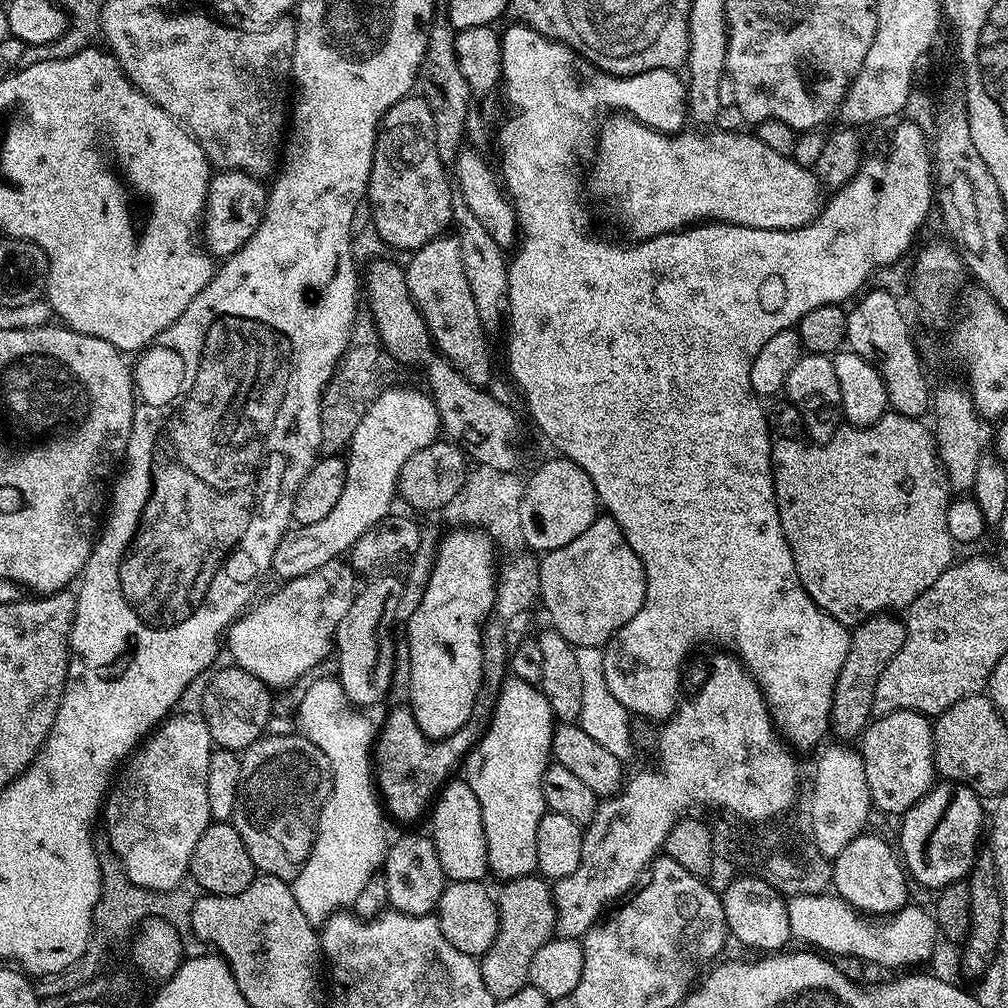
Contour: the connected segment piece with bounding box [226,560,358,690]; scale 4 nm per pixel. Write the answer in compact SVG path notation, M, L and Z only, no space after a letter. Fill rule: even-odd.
M332 560L310 574L281 583L281 588L265 600L257 599L243 615L232 621L226 632L226 648L236 659L233 660L235 667L254 674L254 678L276 690L283 690L300 676L309 675L313 671L311 668L318 667L333 651L338 622L346 618L358 591L356 579L358 576L351 563Z

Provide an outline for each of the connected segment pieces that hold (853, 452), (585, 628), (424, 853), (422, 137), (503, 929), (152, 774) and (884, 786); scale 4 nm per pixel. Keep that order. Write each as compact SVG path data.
M783 402L776 409L767 413L768 427L772 433L772 484L776 488L776 509L780 525L784 531L786 542L792 551L792 557L798 570L798 578L810 594L810 598L830 618L834 618L843 624L845 628L851 630L856 625L868 620L872 616L883 613L885 610L896 610L900 608L906 610L934 582L943 574L947 568L952 567L954 557L954 545L950 538L950 530L946 530L946 510L950 503L950 489L944 474L944 469L940 466L940 457L936 455L936 437L928 428L915 416L903 416L894 411L887 411L884 417L878 422L874 422L868 428L857 428L855 426L842 426L830 438L830 442L817 444L808 435L800 418L800 412L791 402Z
M597 515L596 521L574 542L566 542L553 552L545 552L539 557L540 570L540 598L539 603L544 604L548 616L552 619L551 627L559 632L562 638L566 638L576 648L598 648L607 645L615 636L618 629L626 626L638 610L642 610L646 598L646 574L638 554L626 542L626 534L618 526L618 522L610 515Z
M412 832L409 836L400 836L391 841L388 855L384 857L384 863L382 865L382 879L386 882L386 894L388 895L388 908L394 912L401 912L402 914L410 914L411 916L426 916L432 913L435 913L436 904L442 898L442 894L444 893L444 886L446 883L446 877L444 875L444 871L442 870L442 862L438 862L438 854L436 853L436 847L434 846L434 842L432 841L431 835L424 834L424 836L419 836L418 833Z
M419 94L403 96L398 103L390 106L384 121L380 123L379 132L376 133L376 149L372 155L372 169L366 193L366 204L372 207L370 221L377 228L385 245L392 247L393 244L396 248L409 250L421 248L436 237L445 235L447 228L444 227L453 223L451 207L446 206L446 198L451 197L453 192L449 169L438 154L434 114L427 100Z
M533 874L505 880L499 887L494 892L500 919L498 934L494 946L478 960L482 982L486 982L486 990L490 990L496 1001L510 998L510 994L518 994L518 990L529 987L530 961L556 932L556 904L552 900L549 881L543 876Z
M176 714L163 721L123 761L104 801L102 821L108 831L108 840L112 843L109 844L111 851L120 859L124 873L130 882L134 882L134 886L151 892L169 892L185 883L194 846L198 846L198 838L202 838L209 824L213 823L210 798L206 794L206 778L213 751L212 735L204 719L199 715Z
M898 710L875 717L859 737L858 751L866 766L870 798L879 811L909 812L937 783L932 720L920 712Z

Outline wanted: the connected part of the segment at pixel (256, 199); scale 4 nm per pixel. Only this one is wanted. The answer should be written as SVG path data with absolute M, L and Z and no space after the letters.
M220 170L208 184L208 202L202 217L202 240L216 258L233 256L258 230L268 206L268 188L257 177L246 172Z

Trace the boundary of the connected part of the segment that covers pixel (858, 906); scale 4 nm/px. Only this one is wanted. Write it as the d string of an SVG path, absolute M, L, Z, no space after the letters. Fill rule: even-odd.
M857 836L842 854L834 857L832 885L835 895L841 896L851 908L873 918L890 916L909 903L906 886L906 869L897 853L880 836Z

